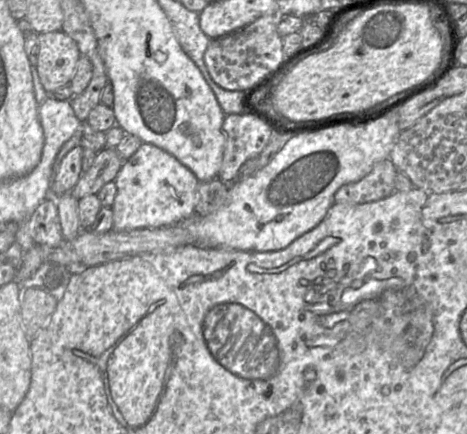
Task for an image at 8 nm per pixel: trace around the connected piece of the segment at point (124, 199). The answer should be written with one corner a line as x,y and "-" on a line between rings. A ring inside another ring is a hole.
142,143
118,172
113,206
113,230
168,227
195,214
199,180
194,173
163,149

